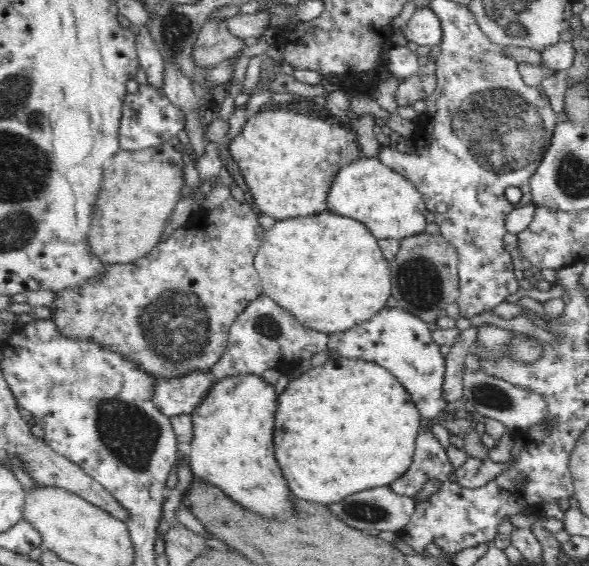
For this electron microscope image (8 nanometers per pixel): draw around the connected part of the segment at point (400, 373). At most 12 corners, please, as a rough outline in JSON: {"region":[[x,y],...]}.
{"region":[[398,307],[328,335],[329,359],[385,367],[428,423],[447,412],[429,323]]}

